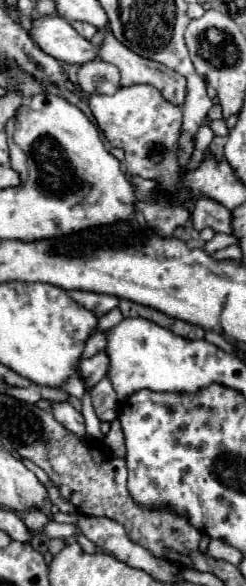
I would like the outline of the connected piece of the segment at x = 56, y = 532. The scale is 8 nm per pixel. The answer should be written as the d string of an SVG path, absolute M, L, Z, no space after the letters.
M47 522L47 526L43 528L43 534L51 540L51 538L71 538L75 534L79 534L77 526L73 524L59 524L59 522Z

